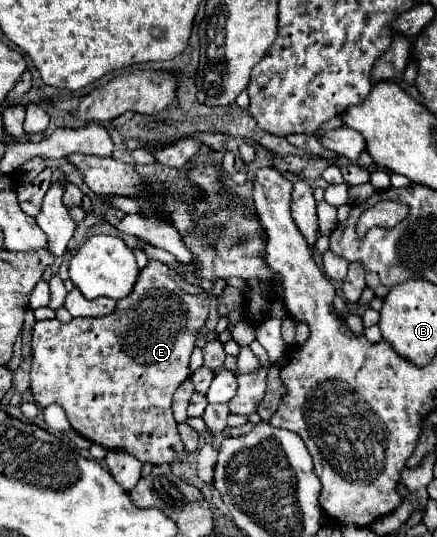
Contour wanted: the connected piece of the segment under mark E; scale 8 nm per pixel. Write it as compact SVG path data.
M150 261L140 271L132 295L118 301L118 307L110 319L76 317L70 323L60 323L58 319L36 321L32 333L30 373L30 389L36 405L60 405L76 433L88 441L100 443L106 449L124 449L138 461L150 465L172 463L174 455L184 451L176 421L172 417L172 395L176 387L188 379L190 355L208 317L208 303L210 299L202 289L186 283L164 263Z

